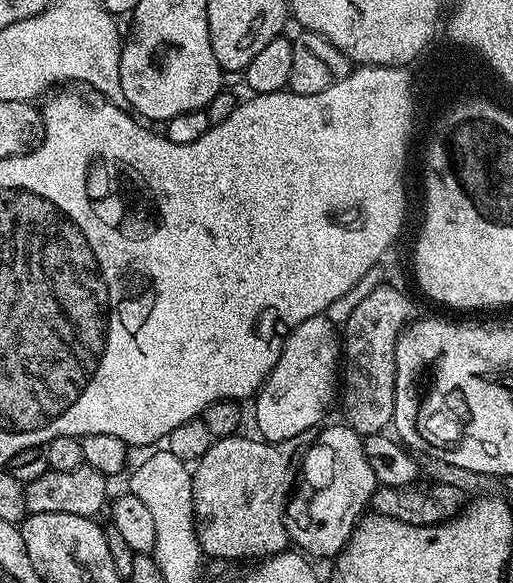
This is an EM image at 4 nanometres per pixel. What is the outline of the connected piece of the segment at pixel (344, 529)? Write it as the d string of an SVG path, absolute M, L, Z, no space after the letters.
M329 423L316 432L316 443L308 448L302 465L302 484L304 480L305 486L308 487L308 500L299 504L296 498L289 499L288 507L284 513L284 525L288 531L289 541L309 558L315 558L315 556L335 558L339 556L341 550L348 545L348 539L352 537L352 532L358 521L365 515L366 509L364 507L371 502L372 495L378 491L374 470L370 470L370 462L366 462L362 437L348 427L347 423L339 423L332 425Z

